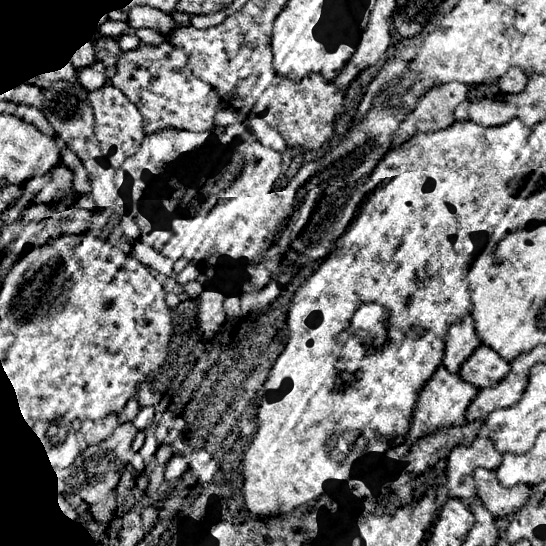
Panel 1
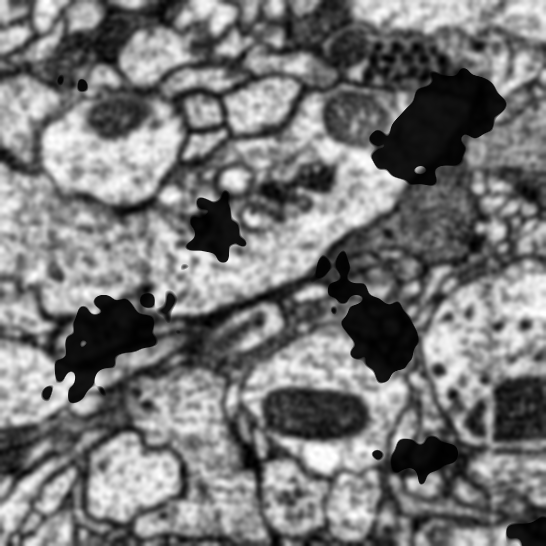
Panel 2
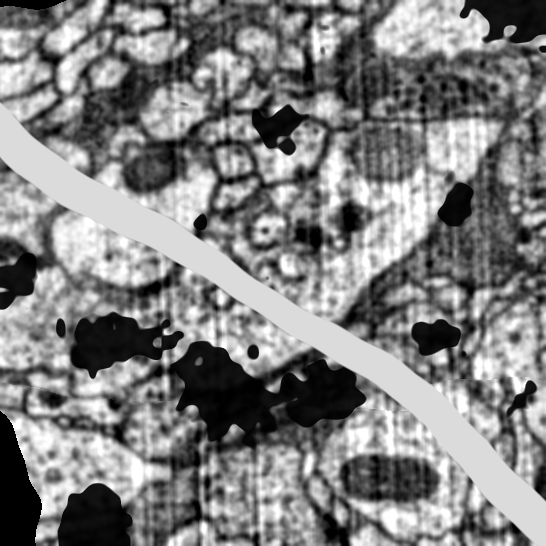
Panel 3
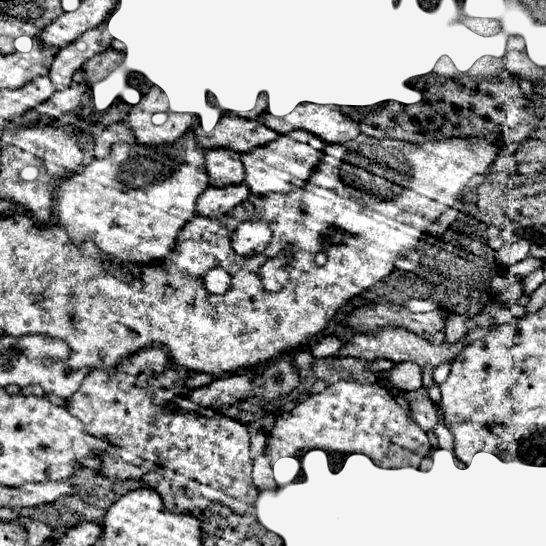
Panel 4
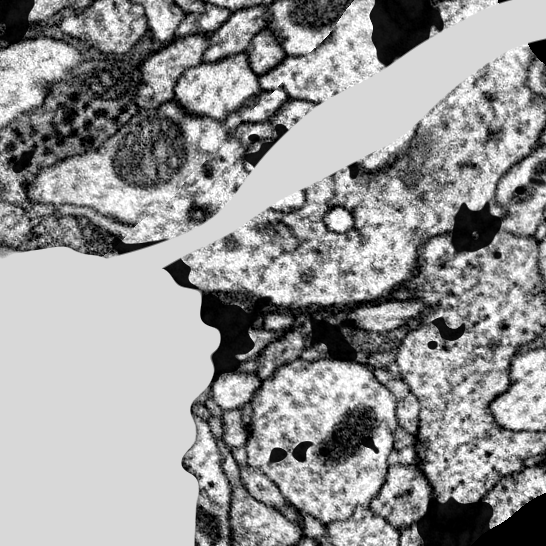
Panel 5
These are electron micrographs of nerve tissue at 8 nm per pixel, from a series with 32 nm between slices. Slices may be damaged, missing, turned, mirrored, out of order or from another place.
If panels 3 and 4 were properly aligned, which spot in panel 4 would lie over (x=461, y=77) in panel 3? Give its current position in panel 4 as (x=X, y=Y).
(x=454, y=103)

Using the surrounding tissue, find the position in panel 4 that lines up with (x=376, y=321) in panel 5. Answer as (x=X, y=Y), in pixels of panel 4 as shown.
(x=242, y=390)

